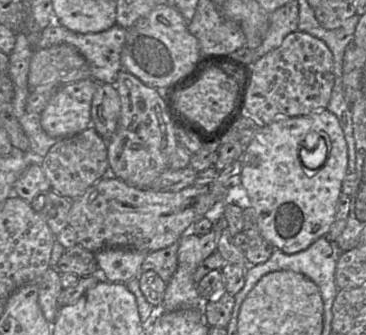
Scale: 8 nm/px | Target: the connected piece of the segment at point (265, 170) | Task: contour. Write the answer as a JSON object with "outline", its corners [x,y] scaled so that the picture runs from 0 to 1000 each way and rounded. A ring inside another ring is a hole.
{"outline":[[[885,322],[839,343],[768,349],[716,376],[667,442],[658,493],[650,543],[675,570],[710,704],[749,740],[803,758],[893,699],[951,501],[951,436],[915,340]],[[850,394],[888,412],[896,436],[893,475],[869,504],[833,499],[817,469],[825,427]]]}

